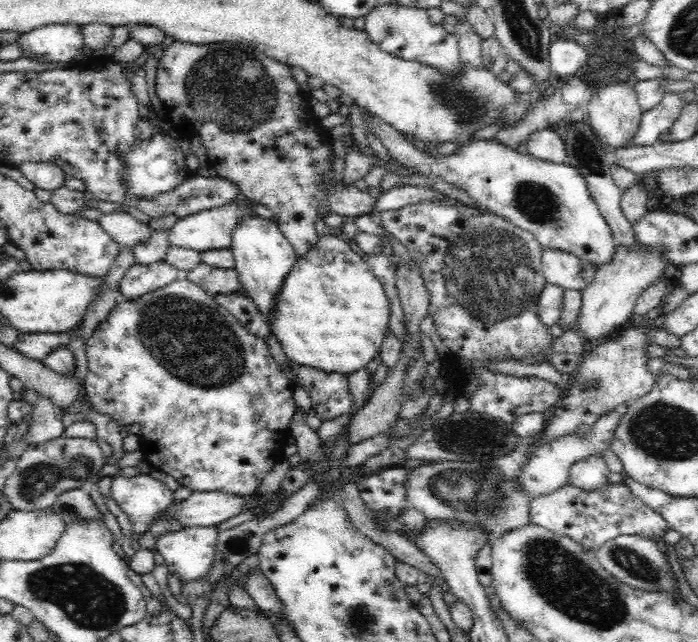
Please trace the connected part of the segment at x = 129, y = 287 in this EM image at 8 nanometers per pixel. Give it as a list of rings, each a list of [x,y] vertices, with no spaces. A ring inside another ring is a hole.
[[[165,260],[147,265],[132,265],[119,284],[119,292],[126,300],[136,299],[168,286],[179,277],[180,270]]]

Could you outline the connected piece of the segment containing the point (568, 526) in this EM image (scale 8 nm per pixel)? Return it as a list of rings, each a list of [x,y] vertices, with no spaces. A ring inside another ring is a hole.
[[[624,482],[608,483],[592,490],[568,484],[549,495],[533,498],[528,516],[534,524],[569,536],[580,546],[594,551],[617,536],[636,535],[656,540],[669,530],[665,518],[645,505]]]

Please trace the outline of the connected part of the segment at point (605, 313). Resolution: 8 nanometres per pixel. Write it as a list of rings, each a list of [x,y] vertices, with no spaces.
[[[641,243],[632,246],[616,245],[612,258],[598,267],[592,283],[588,283],[588,288],[582,291],[582,310],[576,328],[596,340],[602,339],[604,334],[612,334],[614,328],[624,326],[633,316],[633,309],[640,294],[650,288],[652,283],[663,280],[669,264],[669,258],[659,248]]]

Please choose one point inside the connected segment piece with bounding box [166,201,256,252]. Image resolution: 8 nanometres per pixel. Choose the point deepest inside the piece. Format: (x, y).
(210, 229)

